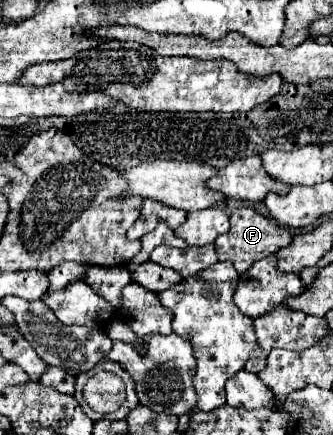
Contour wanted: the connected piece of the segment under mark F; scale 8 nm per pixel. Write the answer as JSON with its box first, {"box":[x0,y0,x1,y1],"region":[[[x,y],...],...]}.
{"box":[214,209,292,273],"region":[[[236,209],[230,215],[230,225],[232,225],[230,231],[220,235],[214,245],[216,245],[218,259],[220,261],[232,261],[232,265],[236,267],[238,273],[248,271],[254,261],[260,261],[260,259],[276,253],[278,249],[290,245],[290,241],[292,241],[292,235],[286,227],[278,225],[274,219],[270,219],[266,215],[260,215],[254,209]]]}

